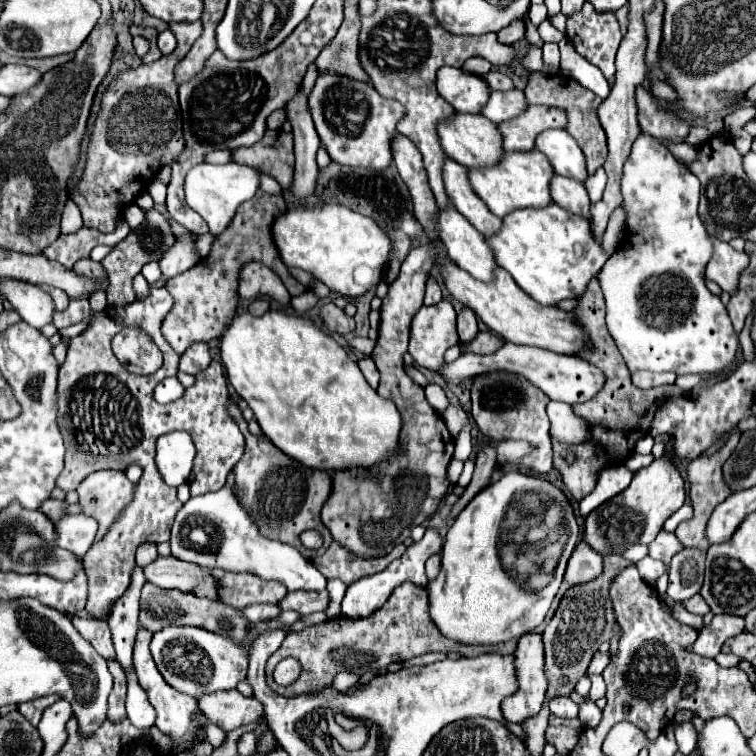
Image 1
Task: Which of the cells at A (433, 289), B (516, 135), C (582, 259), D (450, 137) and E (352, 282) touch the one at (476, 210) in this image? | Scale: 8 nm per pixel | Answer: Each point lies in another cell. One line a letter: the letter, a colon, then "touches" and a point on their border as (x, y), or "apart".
A: apart
B: apart
C: touches (498, 230)
D: touches (458, 162)
E: apart

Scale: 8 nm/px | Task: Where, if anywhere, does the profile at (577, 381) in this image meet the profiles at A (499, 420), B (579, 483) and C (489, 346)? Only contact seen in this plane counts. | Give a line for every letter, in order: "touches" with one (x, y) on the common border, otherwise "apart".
A: touches (519, 376)
B: touches (596, 367)
C: touches (485, 354)

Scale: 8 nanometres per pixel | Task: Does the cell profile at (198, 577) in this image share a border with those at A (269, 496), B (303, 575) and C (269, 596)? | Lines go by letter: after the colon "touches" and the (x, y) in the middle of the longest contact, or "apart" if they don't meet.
A: apart
B: touches (191, 562)
C: touches (216, 584)

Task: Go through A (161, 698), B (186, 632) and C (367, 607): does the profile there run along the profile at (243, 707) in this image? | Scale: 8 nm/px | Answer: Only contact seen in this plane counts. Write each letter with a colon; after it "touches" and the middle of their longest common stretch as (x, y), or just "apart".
A: touches (199, 707)
B: touches (216, 691)
C: apart

